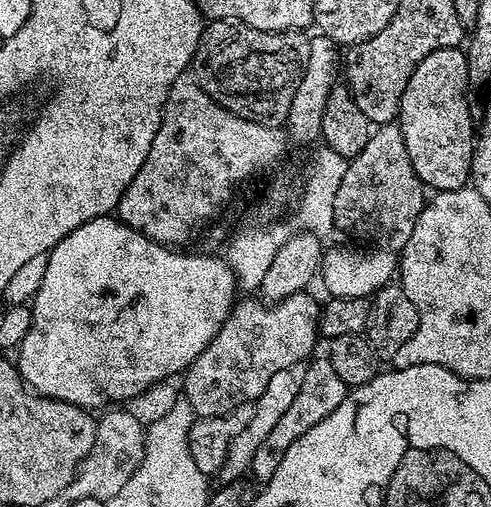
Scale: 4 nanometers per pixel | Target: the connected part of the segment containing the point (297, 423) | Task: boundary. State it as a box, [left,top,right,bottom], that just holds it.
[251,357,347,483]

